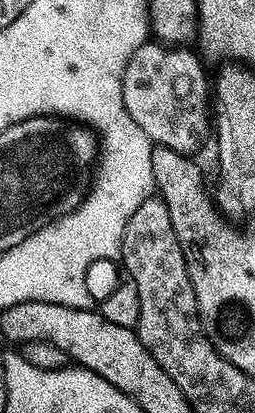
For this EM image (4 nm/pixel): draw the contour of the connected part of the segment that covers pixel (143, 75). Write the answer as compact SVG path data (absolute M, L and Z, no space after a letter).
M148 42L136 50L125 66L123 100L133 106L134 118L147 129L147 138L152 145L195 148L199 144L200 53L195 52L181 46Z

